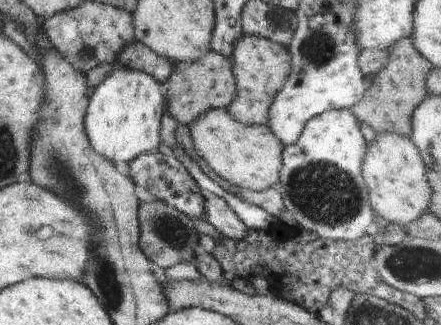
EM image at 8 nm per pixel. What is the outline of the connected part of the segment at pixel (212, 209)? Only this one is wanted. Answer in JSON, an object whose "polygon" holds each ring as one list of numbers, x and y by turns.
{"polygon":[[203,193,203,217,223,237,229,237,233,241,239,241,247,235,248,227,235,215,235,212,225,199,216,194]]}

